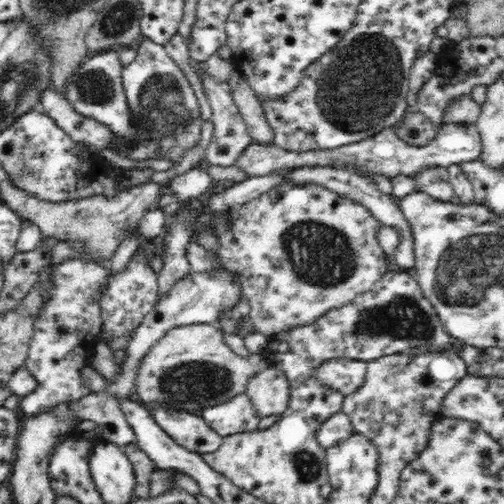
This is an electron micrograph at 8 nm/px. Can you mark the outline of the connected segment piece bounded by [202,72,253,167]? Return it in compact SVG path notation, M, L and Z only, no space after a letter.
M204 72L202 87L204 87L205 96L212 108L210 121L214 123L212 142L210 142L208 150L206 150L205 158L207 158L209 164L216 164L216 166L234 166L237 158L246 152L246 148L252 144L253 139L240 114L239 108L232 101L229 85L226 82L217 84L216 80L208 75L207 72Z

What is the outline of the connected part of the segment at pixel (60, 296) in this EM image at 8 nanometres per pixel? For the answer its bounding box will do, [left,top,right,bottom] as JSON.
[18,259,108,417]

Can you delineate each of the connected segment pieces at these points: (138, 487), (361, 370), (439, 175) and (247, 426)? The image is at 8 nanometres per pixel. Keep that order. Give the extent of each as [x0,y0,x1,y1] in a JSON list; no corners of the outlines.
[[121,443,158,499],[312,359,367,396],[410,166,454,202],[200,393,261,437]]

